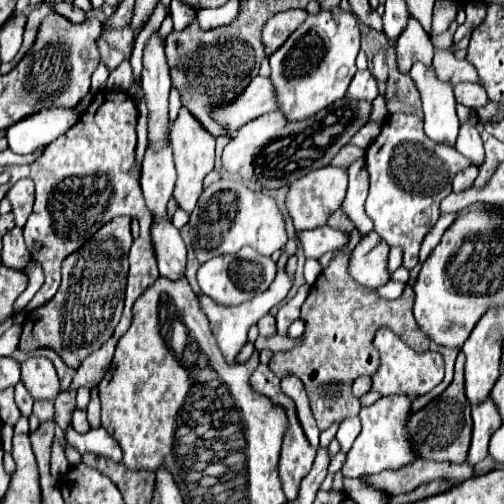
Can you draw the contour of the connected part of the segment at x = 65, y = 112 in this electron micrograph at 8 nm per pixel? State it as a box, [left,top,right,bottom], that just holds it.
[6,108,76,154]

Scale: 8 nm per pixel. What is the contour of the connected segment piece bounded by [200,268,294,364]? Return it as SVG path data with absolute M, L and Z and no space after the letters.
M284 268L284 274L282 274L282 276L280 276L280 270L278 270L276 280L270 284L270 288L268 288L266 292L258 294L256 298L252 298L252 300L248 300L248 302L242 302L240 306L220 306L220 304L216 304L214 300L210 300L208 296L200 296L202 310L206 312L206 316L208 316L208 320L210 320L210 330L212 330L212 334L214 334L214 338L218 340L218 346L220 346L220 350L222 350L222 354L224 354L224 358L226 358L228 364L234 362L236 354L238 354L240 348L246 344L250 326L256 324L262 316L266 316L266 314L270 312L272 306L280 304L280 302L288 296L288 292L290 292L290 288L292 288L292 282L294 282L294 278L286 272L286 268Z

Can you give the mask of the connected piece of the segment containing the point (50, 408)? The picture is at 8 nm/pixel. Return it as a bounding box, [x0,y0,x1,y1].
[33,400,54,422]

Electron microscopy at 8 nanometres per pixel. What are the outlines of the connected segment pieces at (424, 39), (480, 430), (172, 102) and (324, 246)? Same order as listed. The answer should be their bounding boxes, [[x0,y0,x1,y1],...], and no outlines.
[[398,18,432,73],[468,398,502,466],[169,87,181,122],[300,226,350,260]]

